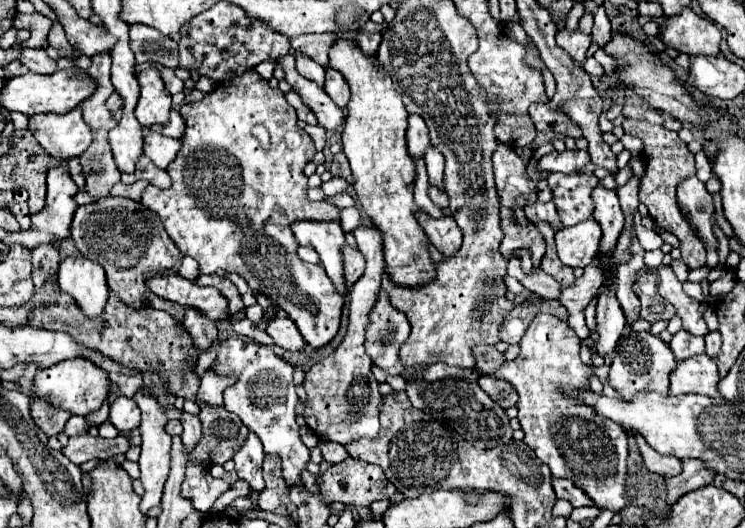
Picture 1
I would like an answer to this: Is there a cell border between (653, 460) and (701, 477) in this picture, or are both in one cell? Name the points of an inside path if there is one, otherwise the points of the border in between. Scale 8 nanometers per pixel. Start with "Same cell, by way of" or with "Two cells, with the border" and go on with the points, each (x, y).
Two cells, with the border (666, 480), (671, 479), (672, 477), (677, 477), (682, 473), (682, 460)

